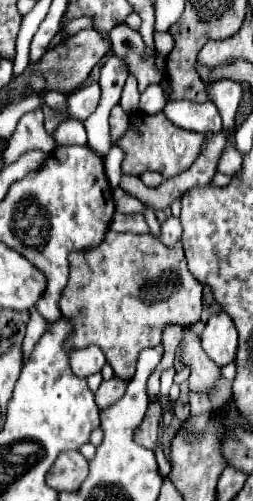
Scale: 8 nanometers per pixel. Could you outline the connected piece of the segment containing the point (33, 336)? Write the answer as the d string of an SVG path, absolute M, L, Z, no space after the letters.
M36 309L30 311L30 321L28 321L28 327L26 327L26 337L22 341L22 357L24 357L24 363L28 361L28 355L32 353L32 347L36 347L36 343L40 341L40 335L44 335L46 331L46 321L38 315Z

